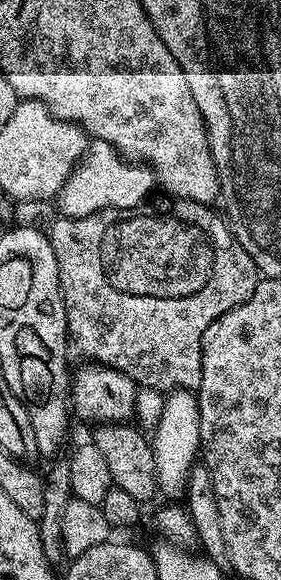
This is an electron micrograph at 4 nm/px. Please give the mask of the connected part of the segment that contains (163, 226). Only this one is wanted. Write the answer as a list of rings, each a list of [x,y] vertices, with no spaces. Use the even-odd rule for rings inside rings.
[[[191,202],[185,208],[187,209],[186,218],[157,218],[154,214],[113,209],[98,211],[94,215],[79,218],[58,216],[51,224],[50,230],[48,229],[52,252],[56,252],[60,288],[66,309],[66,328],[73,349],[75,346],[91,363],[110,366],[113,370],[127,374],[129,378],[134,379],[135,383],[143,387],[144,385],[151,386],[154,390],[162,390],[161,392],[197,391],[202,375],[202,337],[208,324],[224,316],[224,312],[244,304],[244,300],[252,296],[252,292],[258,287],[260,281],[258,266],[252,260],[252,256],[248,256],[245,248],[234,239],[234,231],[229,221],[221,213],[218,215],[213,205],[205,202]]]

